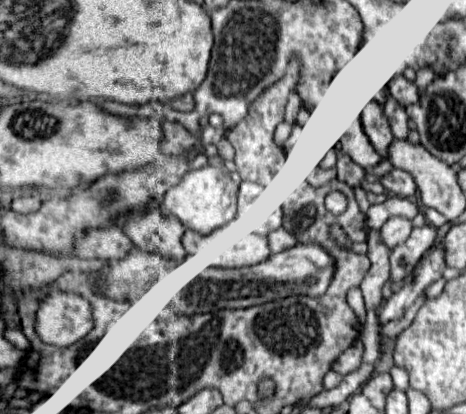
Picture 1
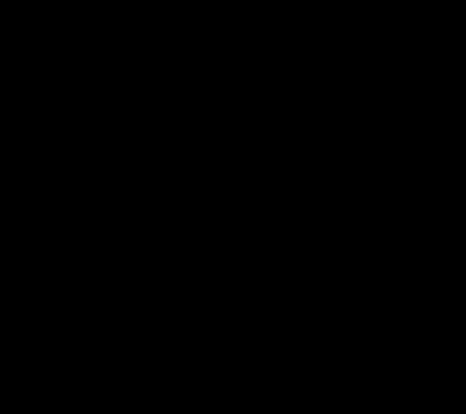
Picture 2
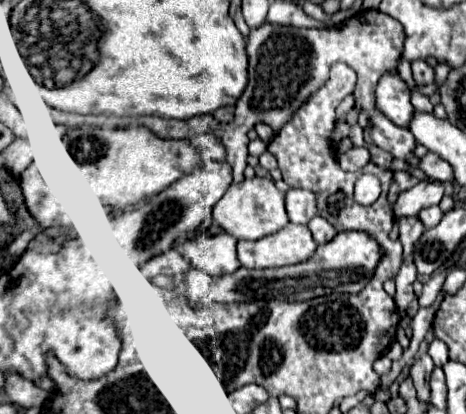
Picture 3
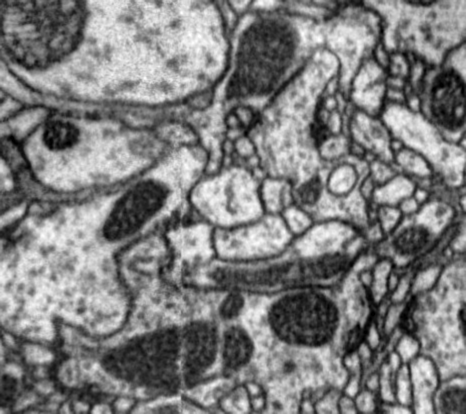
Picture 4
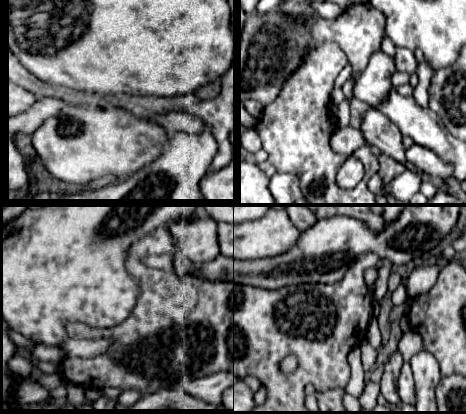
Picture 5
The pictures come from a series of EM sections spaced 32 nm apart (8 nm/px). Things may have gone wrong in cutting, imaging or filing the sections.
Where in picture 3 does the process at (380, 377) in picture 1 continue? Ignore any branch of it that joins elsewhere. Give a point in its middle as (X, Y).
(423, 370)

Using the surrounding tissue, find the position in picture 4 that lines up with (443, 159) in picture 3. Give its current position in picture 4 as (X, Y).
(416, 154)

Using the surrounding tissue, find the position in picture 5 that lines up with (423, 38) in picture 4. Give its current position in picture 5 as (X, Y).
(431, 34)

